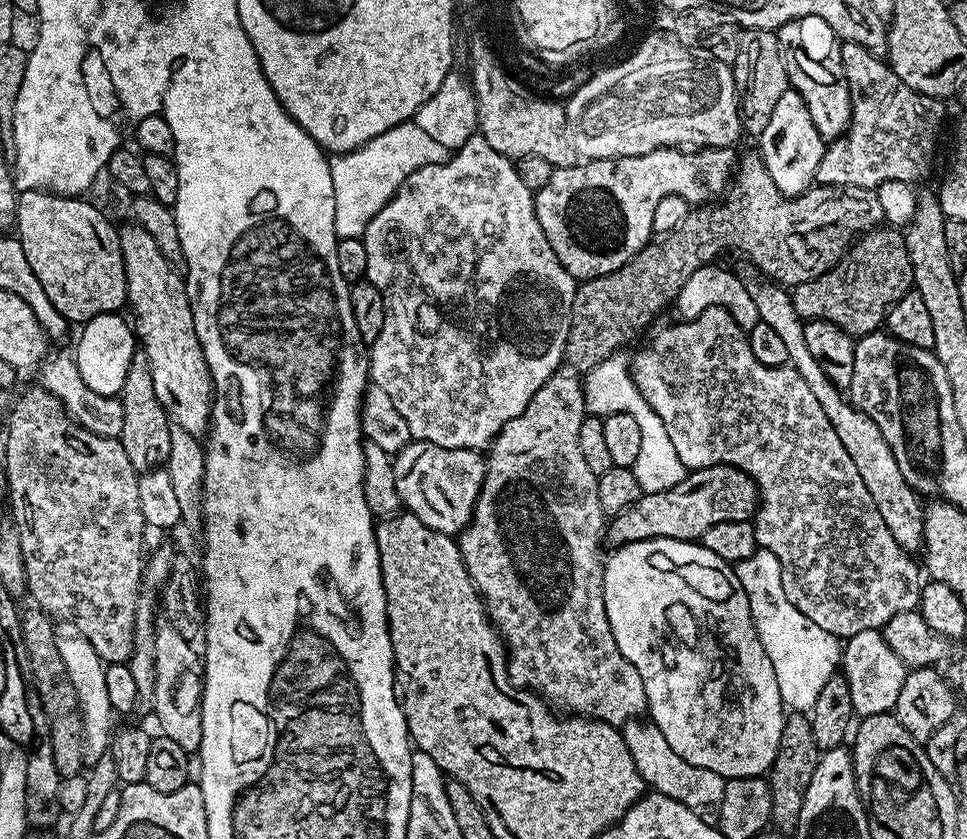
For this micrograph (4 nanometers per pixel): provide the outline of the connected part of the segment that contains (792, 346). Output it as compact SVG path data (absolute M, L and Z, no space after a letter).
M747 262L735 265L734 271L736 277L746 286L750 298L754 298L754 306L758 306L760 323L770 326L770 330L774 330L774 334L778 334L778 338L782 338L782 342L786 345L788 364L795 368L798 374L802 374L802 382L806 382L806 386L810 386L814 399L818 401L818 406L822 406L826 418L830 418L830 426L834 426L834 434L838 434L842 446L846 446L846 452L857 467L870 498L874 498L874 506L878 510L878 514L882 514L882 522L886 522L890 534L894 534L894 542L898 542L898 546L910 554L919 553L924 547L925 505L918 493L904 479L902 470L895 461L889 443L882 437L878 424L852 405L851 399L845 395L842 389L830 378L826 378L826 370L822 370L822 366L814 358L814 354L810 354L804 337L805 321L801 320L800 315L794 310L789 289L784 286L763 288L760 285L761 273Z

